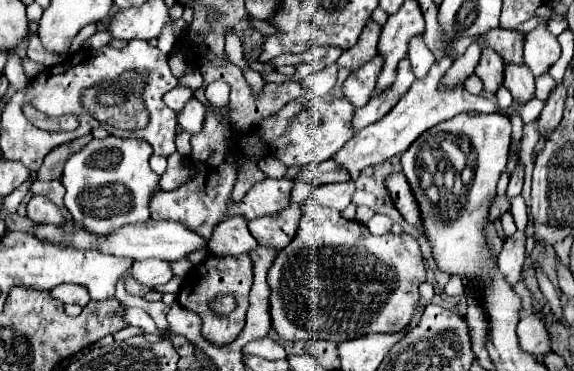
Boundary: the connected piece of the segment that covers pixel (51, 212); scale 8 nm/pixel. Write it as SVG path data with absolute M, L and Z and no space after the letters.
M34 196L28 202L28 218L34 222L52 222L52 224L64 224L72 220L70 212L64 206L56 206L46 196Z

